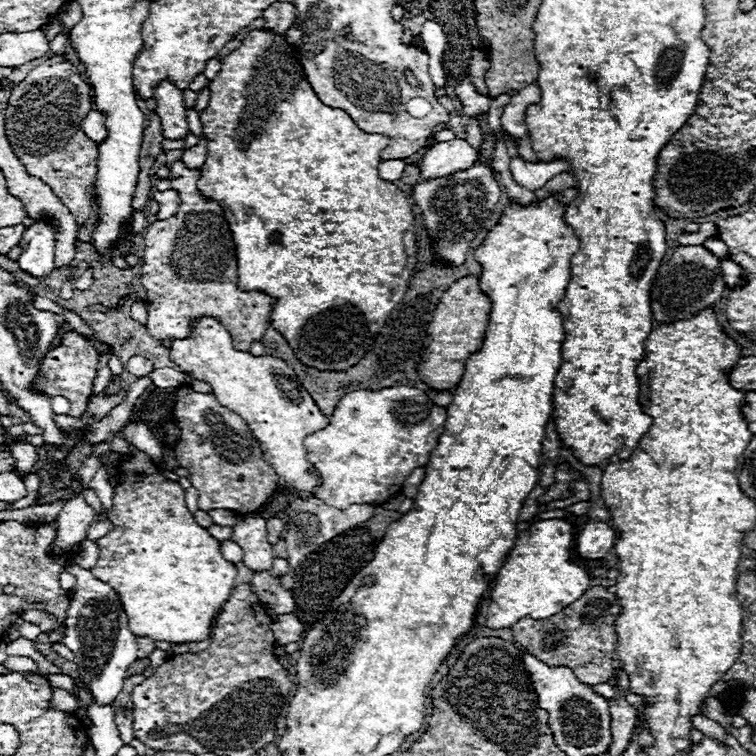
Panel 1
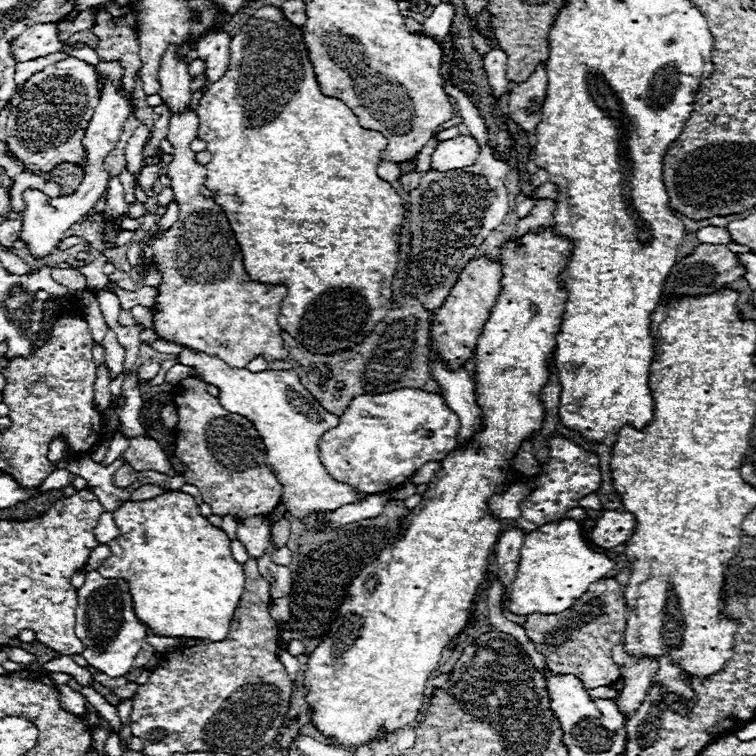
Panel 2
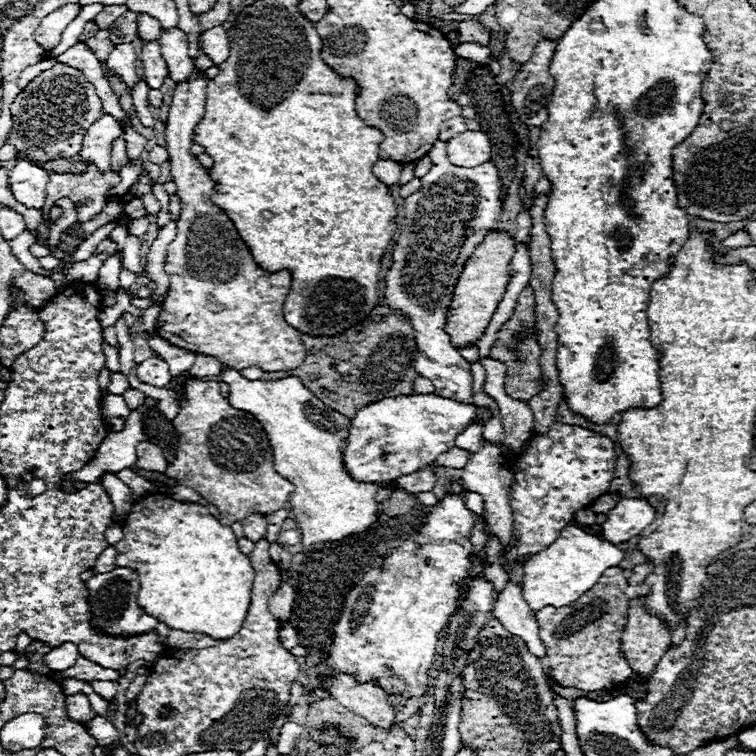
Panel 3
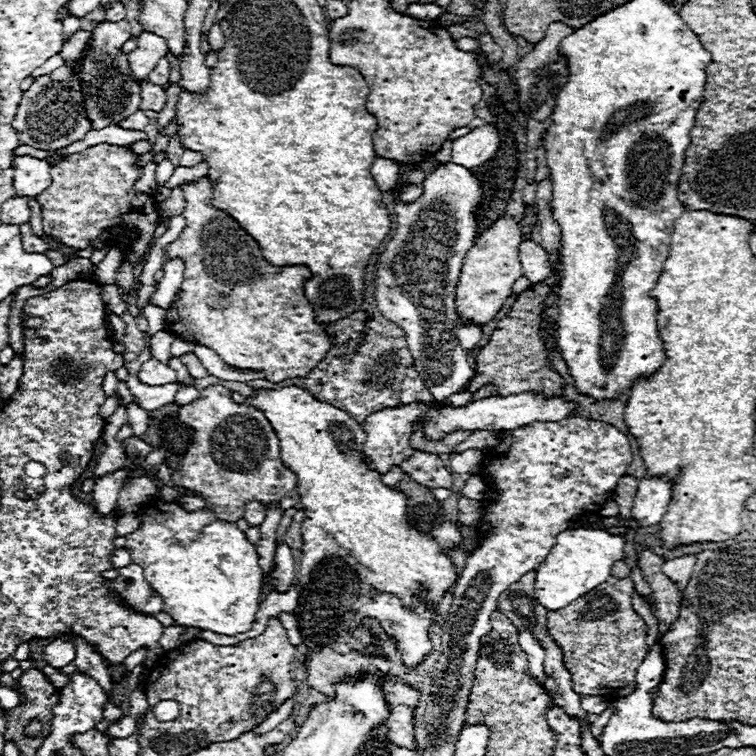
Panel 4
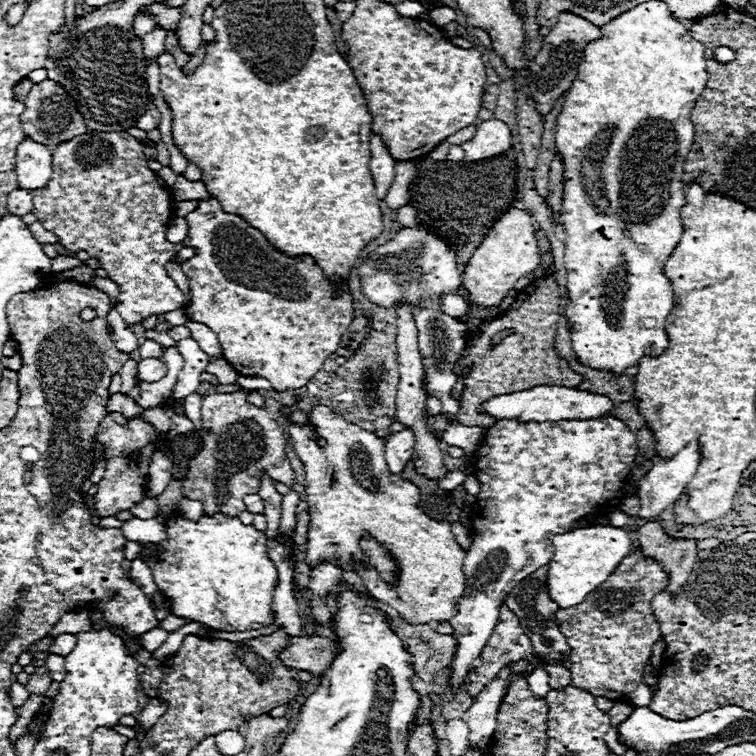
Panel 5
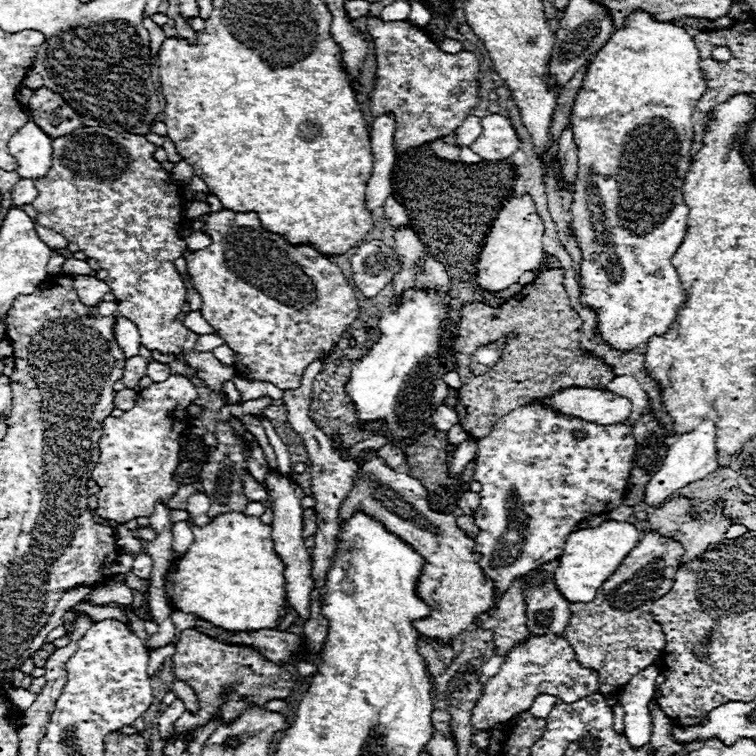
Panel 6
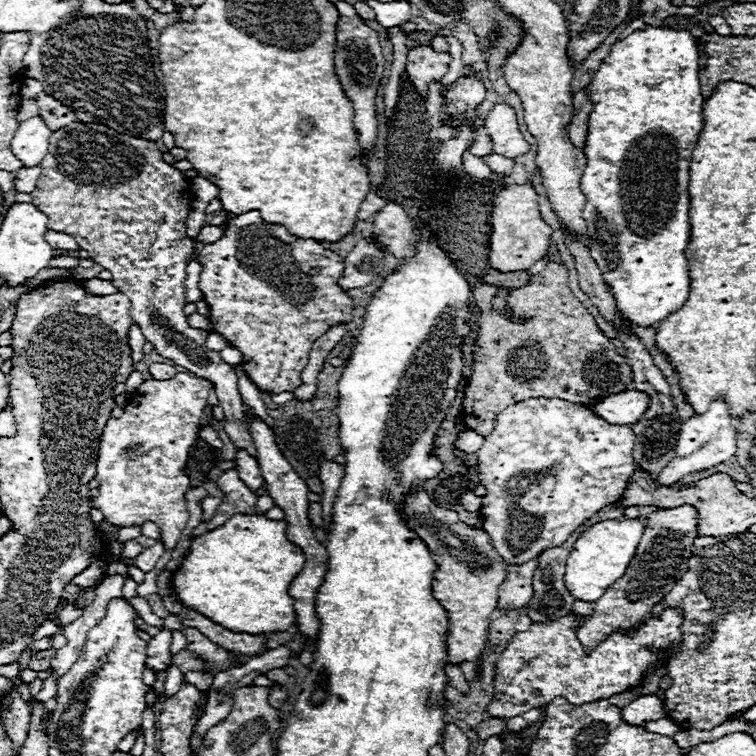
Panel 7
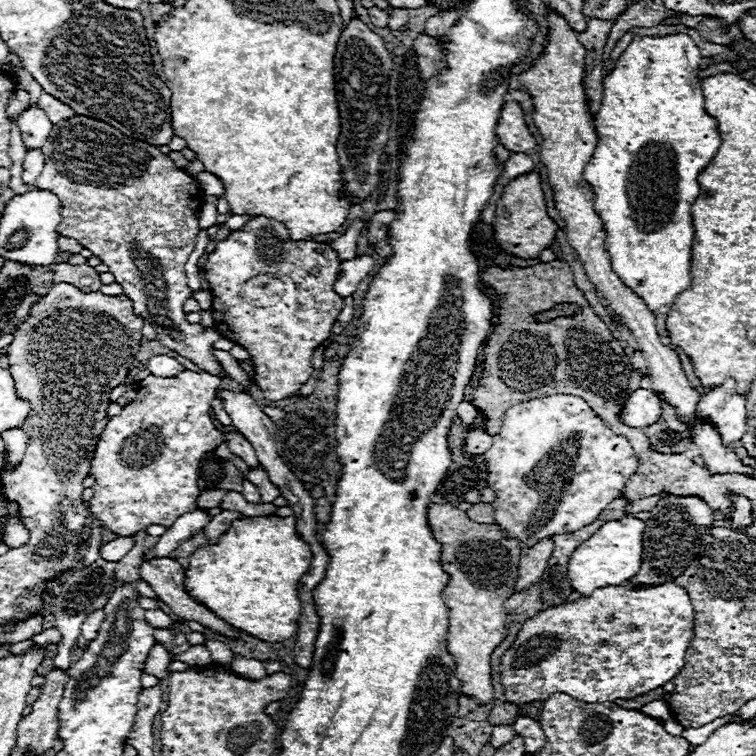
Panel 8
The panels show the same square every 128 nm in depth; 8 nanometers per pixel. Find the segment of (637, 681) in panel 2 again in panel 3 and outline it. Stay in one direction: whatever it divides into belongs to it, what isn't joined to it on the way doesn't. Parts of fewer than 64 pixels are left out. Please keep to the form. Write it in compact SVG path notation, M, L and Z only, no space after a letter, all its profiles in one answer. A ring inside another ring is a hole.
M646 582L636 586L636 596L630 600L628 610L628 630L624 630L622 638L622 650L628 662L632 662L636 676L652 674L672 638L672 632L662 626L660 616L648 614L644 606L644 596L648 592L650 586Z

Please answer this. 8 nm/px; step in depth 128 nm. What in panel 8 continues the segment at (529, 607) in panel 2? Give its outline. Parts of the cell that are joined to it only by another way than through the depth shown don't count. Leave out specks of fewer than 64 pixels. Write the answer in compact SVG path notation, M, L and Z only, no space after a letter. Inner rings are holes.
M632 516L604 524L590 540L582 542L572 552L568 560L568 580L572 588L588 596L596 588L620 584L636 576L642 566L642 534L644 534L644 522Z

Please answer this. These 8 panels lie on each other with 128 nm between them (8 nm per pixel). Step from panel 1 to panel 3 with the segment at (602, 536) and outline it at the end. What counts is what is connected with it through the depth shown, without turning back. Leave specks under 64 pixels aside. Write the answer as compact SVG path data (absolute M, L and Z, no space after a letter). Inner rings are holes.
M622 498L606 516L608 520L602 524L602 536L608 538L608 542L620 544L650 526L656 518L656 508L642 498Z

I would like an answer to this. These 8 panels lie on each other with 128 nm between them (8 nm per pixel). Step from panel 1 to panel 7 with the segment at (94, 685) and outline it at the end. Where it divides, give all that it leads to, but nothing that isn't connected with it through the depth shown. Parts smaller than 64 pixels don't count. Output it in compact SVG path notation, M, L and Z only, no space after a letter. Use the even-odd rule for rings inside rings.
M160 540L160 542L156 542L154 546L144 548L144 550L133 559L133 563L143 572L150 572L150 570L156 566L156 562L160 560L162 554L164 554L164 544L162 544L162 540Z

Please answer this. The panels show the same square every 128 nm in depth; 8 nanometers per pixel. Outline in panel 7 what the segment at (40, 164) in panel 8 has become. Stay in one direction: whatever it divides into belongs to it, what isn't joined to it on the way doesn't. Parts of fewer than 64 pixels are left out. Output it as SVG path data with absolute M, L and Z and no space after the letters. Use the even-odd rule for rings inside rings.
M32 166L32 168L20 168L14 176L14 184L16 184L16 192L32 192L36 188L36 180L40 176L42 168L40 166Z

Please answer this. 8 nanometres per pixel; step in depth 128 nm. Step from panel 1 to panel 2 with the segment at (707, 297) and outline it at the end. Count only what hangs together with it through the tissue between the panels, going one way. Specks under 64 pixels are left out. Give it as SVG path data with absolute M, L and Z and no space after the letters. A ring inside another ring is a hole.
M700 244L690 256L682 258L676 262L676 266L670 270L666 282L664 282L664 294L674 294L676 296L700 296L708 292L716 292L724 286L730 286L734 280L744 276L746 268L740 264L738 254L730 252L726 246L714 246L714 244Z

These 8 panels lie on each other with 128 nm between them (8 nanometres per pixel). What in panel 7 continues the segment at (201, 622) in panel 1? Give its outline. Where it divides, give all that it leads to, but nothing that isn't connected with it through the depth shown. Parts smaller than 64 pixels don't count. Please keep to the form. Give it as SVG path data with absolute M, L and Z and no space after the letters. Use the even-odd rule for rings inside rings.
M262 514L254 516L232 516L224 526L196 536L188 548L186 558L180 568L174 572L176 596L192 610L200 610L208 614L220 626L228 626L233 632L248 634L270 634L270 632L286 632L296 622L294 602L288 594L288 586L302 570L306 558L304 552L286 538L286 522L284 520L268 520Z

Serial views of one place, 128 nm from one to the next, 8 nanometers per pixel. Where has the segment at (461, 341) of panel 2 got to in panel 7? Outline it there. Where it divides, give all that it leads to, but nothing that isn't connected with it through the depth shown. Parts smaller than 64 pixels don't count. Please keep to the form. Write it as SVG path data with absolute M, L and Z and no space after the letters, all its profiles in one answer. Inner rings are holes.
M530 182L502 188L492 206L492 234L490 234L490 266L500 272L528 270L534 262L546 256L552 228L542 220L538 210L538 194Z

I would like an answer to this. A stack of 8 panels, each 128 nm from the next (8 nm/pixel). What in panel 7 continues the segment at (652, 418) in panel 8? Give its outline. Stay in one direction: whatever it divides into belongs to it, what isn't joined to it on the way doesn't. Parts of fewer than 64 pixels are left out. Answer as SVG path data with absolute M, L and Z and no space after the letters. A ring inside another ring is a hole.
M626 390L626 392L604 398L590 410L594 410L596 416L604 418L610 424L630 426L630 424L636 424L644 416L648 406L650 406L648 394L638 392L638 390Z

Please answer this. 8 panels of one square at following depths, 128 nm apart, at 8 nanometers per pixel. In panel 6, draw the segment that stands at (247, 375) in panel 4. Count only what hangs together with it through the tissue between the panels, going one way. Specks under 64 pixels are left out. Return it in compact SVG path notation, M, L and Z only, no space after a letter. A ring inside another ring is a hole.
M190 312L188 316L186 316L186 320L184 320L184 324L192 330L192 332L196 332L196 334L212 334L214 332L214 328L202 318L202 314L200 312Z

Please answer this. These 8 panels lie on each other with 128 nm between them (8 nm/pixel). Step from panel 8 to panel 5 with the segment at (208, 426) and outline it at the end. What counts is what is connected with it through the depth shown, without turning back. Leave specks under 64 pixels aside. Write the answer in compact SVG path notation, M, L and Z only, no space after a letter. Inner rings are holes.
M166 348L162 360L164 364L168 366L168 374L160 380L160 382L140 382L139 378L136 378L135 385L140 387L138 396L138 406L148 410L148 408L156 408L156 406L162 406L166 404L168 396L172 394L176 382L178 382L178 374L184 366L184 360L182 356L180 358L174 358L174 356L180 356L180 352L176 348ZM108 414L98 428L98 444L102 444L104 458L108 460L104 478L98 482L98 492L94 496L96 500L96 514L98 518L114 516L116 512L130 510L138 502L146 498L146 480L148 480L148 466L152 462L152 456L156 450L162 448L162 434L146 422L142 416L130 418L124 426L112 420Z

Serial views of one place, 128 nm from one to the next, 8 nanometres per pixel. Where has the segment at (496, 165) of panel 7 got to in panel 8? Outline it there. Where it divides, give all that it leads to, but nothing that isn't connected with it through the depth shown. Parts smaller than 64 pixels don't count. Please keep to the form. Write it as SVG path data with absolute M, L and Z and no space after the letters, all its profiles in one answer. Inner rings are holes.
M512 154L508 162L504 162L504 176L506 178L516 178L522 174L528 174L534 170L534 162L528 154Z

